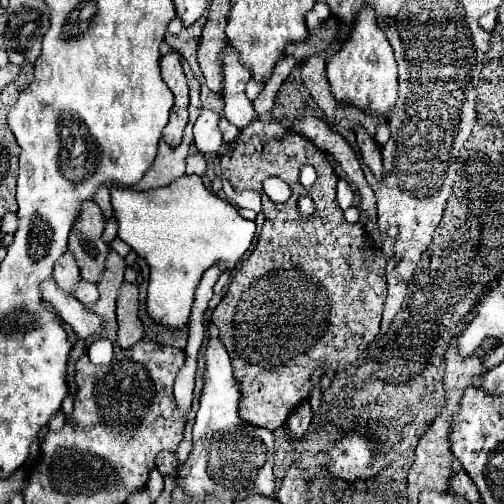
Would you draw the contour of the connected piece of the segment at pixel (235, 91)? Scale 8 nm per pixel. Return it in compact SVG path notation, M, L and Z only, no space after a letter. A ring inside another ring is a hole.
M227 43L223 59L221 59L221 69L223 69L223 117L237 125L237 129L247 127L255 119L253 111L253 101L247 99L245 95L245 83L251 79L249 67L243 65L239 51Z

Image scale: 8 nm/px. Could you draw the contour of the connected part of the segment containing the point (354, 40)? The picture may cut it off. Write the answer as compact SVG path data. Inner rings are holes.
M363 7L353 23L347 41L337 53L327 57L327 79L337 101L347 101L359 109L389 111L397 101L397 63L393 49L375 21L373 7Z

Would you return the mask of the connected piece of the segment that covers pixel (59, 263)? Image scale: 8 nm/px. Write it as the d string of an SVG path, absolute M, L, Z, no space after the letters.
M67 251L65 255L61 255L61 257L55 261L53 277L55 277L57 285L59 285L63 291L67 291L67 293L73 295L75 283L79 281L79 267L77 267L71 251Z

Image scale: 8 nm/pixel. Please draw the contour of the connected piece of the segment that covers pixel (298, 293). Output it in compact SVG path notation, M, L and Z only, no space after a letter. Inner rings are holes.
M291 131L283 141L265 135L253 135L245 141L239 141L231 151L221 157L221 171L235 189L251 187L261 195L265 225L259 235L257 247L247 259L243 259L243 265L231 279L225 297L211 313L211 321L219 329L219 339L227 347L227 353L233 363L233 375L241 385L239 417L253 427L265 427L269 431L275 431L277 427L285 425L287 415L293 411L293 407L309 397L311 375L315 367L321 365L323 369L335 373L335 369L339 371L347 365L353 365L363 353L363 349L379 333L381 311L385 303L387 259L381 249L365 245L369 241L361 223L345 221L343 209L337 205L335 199L337 175L333 165L327 161L323 151L319 151L311 141L303 139L301 135ZM305 165L313 165L317 171L317 181L309 189L303 189L299 183L299 173ZM267 177L279 177L291 187L293 195L287 203L273 203L263 193L263 181ZM301 195L309 195L313 199L313 215L303 215L299 211L297 199Z

